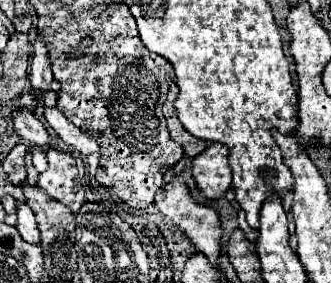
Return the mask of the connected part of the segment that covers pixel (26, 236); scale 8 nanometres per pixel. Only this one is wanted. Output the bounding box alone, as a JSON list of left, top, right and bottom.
[17,204,39,244]

